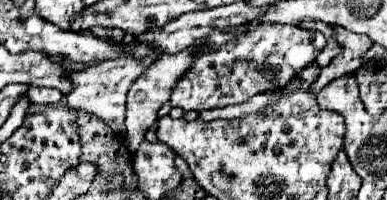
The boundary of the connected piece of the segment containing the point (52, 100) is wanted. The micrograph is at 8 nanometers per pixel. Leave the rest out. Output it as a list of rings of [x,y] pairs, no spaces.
[[[30,88],[28,98],[38,106],[42,106],[42,104],[46,106],[46,104],[60,104],[64,96],[56,88]]]

